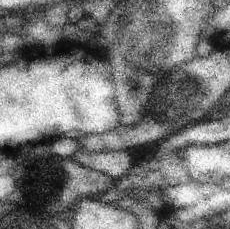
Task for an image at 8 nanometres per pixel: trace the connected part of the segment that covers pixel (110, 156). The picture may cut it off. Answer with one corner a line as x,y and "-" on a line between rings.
78,145
76,154
71,158
78,163
82,163
82,165
106,173
115,180
124,177
124,175
132,175
130,170
132,155
126,150
89,152
84,151

